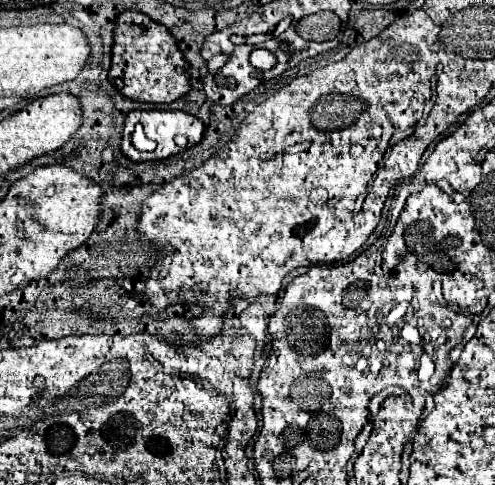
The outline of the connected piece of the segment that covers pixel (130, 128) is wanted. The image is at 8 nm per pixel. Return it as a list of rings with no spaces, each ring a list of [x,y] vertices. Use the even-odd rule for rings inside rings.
[[[131,111],[127,115],[127,123],[125,123],[125,133],[123,133],[123,141],[121,141],[121,149],[123,153],[131,159],[131,161],[157,161],[157,159],[167,159],[171,155],[177,155],[179,151],[197,145],[205,135],[205,125],[201,119],[197,119],[195,115],[183,113],[183,111]],[[141,123],[145,129],[145,135],[149,139],[157,141],[157,149],[153,153],[141,153],[133,147],[131,143],[131,133],[135,131],[135,125]]]

